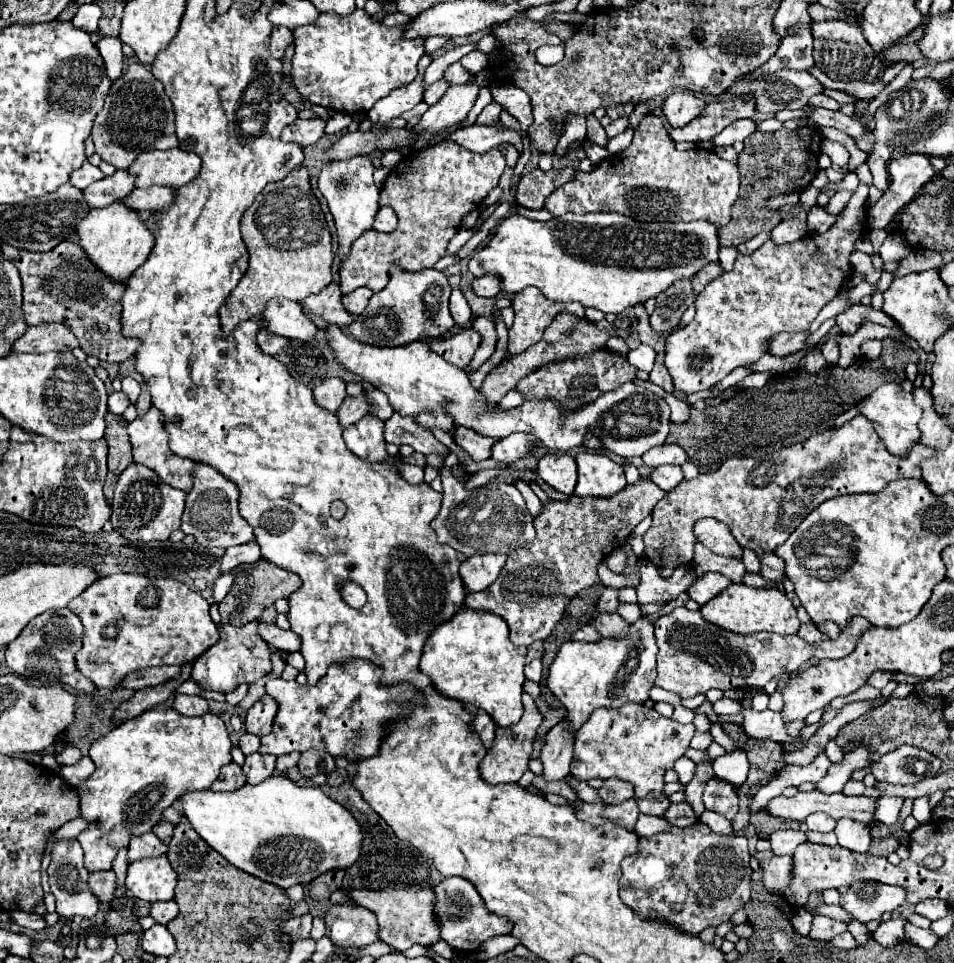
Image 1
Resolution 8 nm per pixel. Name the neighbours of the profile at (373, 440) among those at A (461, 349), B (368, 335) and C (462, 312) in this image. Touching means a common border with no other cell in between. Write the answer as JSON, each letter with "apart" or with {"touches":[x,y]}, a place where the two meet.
{"A":"apart","B":"apart","C":"apart"}

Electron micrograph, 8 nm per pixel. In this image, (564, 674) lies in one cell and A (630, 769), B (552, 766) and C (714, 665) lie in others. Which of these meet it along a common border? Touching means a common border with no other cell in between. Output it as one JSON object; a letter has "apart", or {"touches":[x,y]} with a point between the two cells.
{"A":{"touches":[610,708]},"B":{"touches":[569,726]},"C":{"touches":[656,653]}}

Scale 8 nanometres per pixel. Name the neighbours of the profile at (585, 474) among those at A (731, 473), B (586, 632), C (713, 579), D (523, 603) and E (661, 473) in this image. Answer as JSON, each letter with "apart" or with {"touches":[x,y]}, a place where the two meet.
{"A":"apart","B":"apart","C":"apart","D":{"touches":[599,497]},"E":"apart"}

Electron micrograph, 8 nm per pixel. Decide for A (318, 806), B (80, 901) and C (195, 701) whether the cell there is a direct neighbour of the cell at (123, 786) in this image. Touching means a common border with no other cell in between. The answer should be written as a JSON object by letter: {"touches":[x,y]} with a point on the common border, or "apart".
{"A":{"touches":[193,790]},"B":{"touches":[83,854]},"C":{"touches":[185,714]}}

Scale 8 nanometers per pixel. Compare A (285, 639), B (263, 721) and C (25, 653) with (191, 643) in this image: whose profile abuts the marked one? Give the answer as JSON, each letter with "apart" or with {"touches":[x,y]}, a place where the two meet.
{"A":"apart","B":"apart","C":{"touches":[82,635]}}

